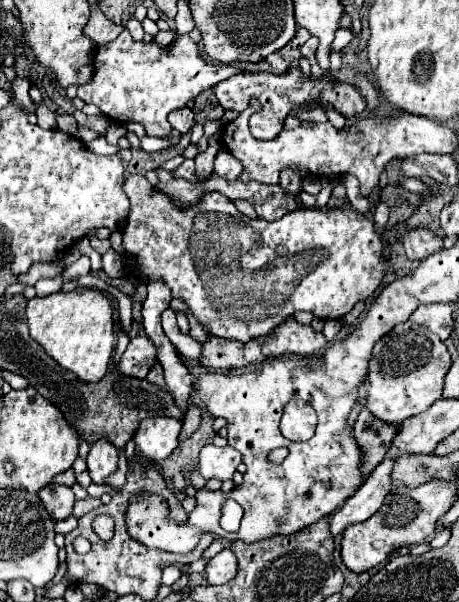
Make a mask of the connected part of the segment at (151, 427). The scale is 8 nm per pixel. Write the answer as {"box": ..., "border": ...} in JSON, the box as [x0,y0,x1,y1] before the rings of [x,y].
{"box":[133,418,183,460],"border":[[[147,418],[139,424],[139,432],[135,432],[133,440],[137,452],[147,460],[165,460],[179,446],[179,432],[183,422],[177,418]]]}

